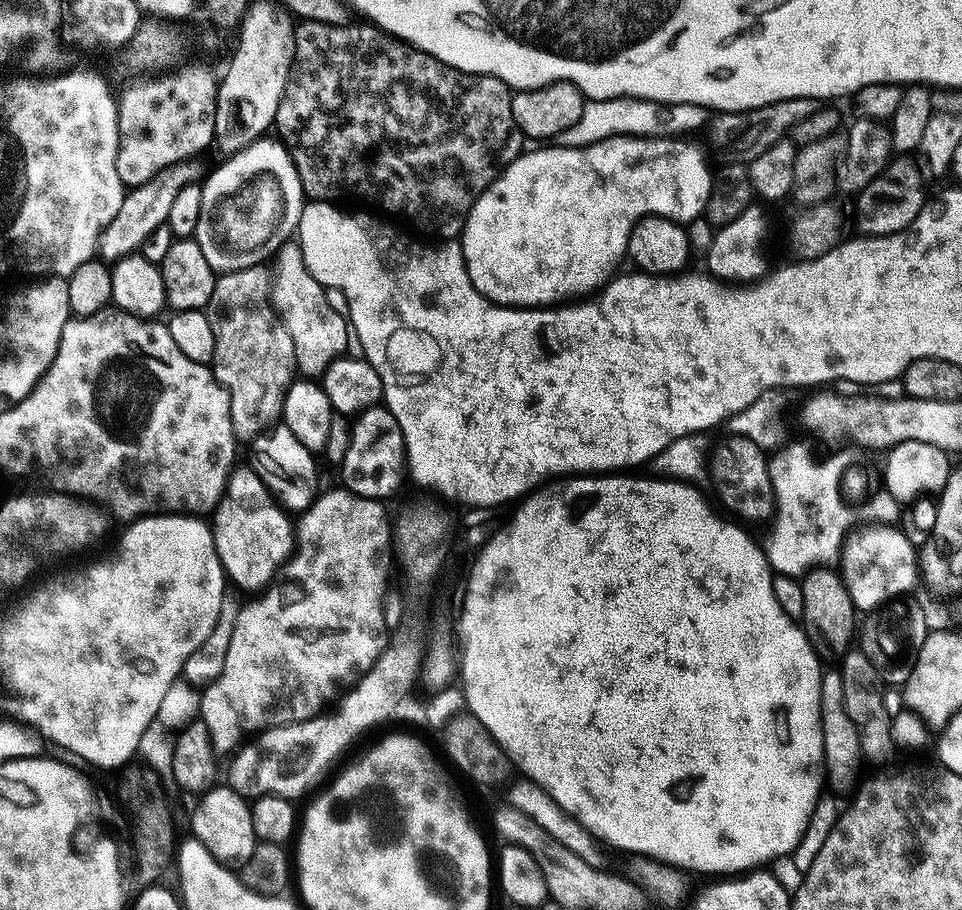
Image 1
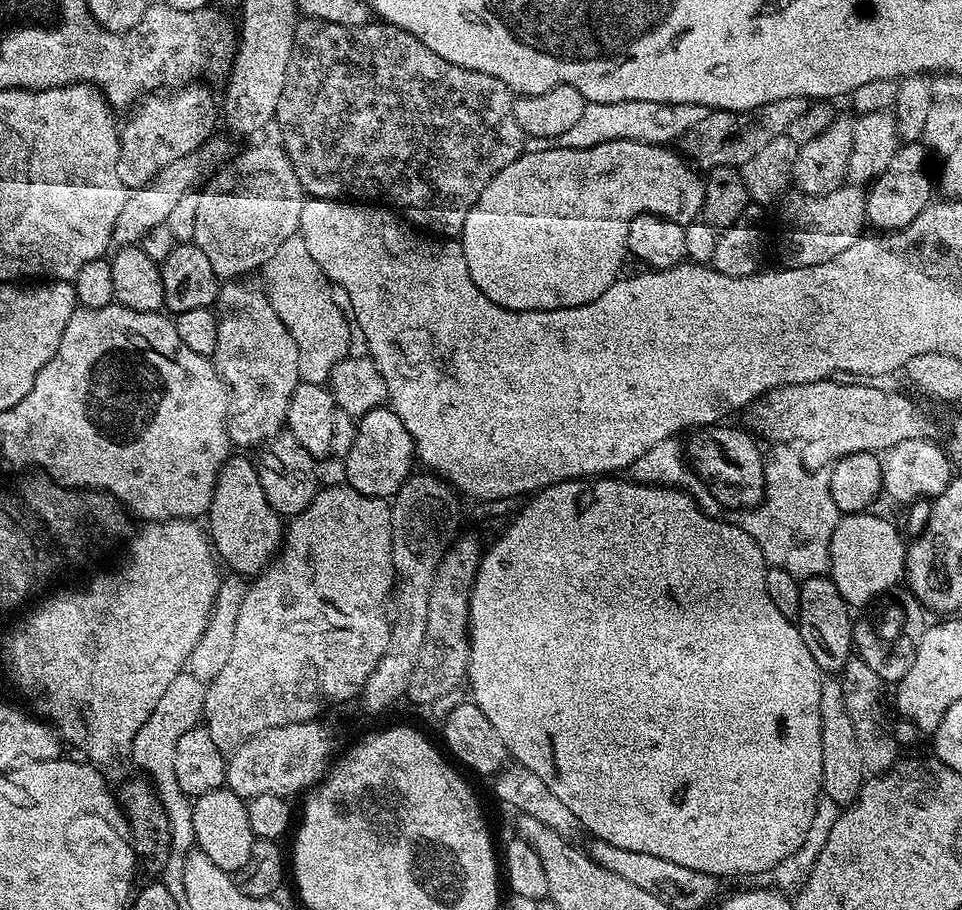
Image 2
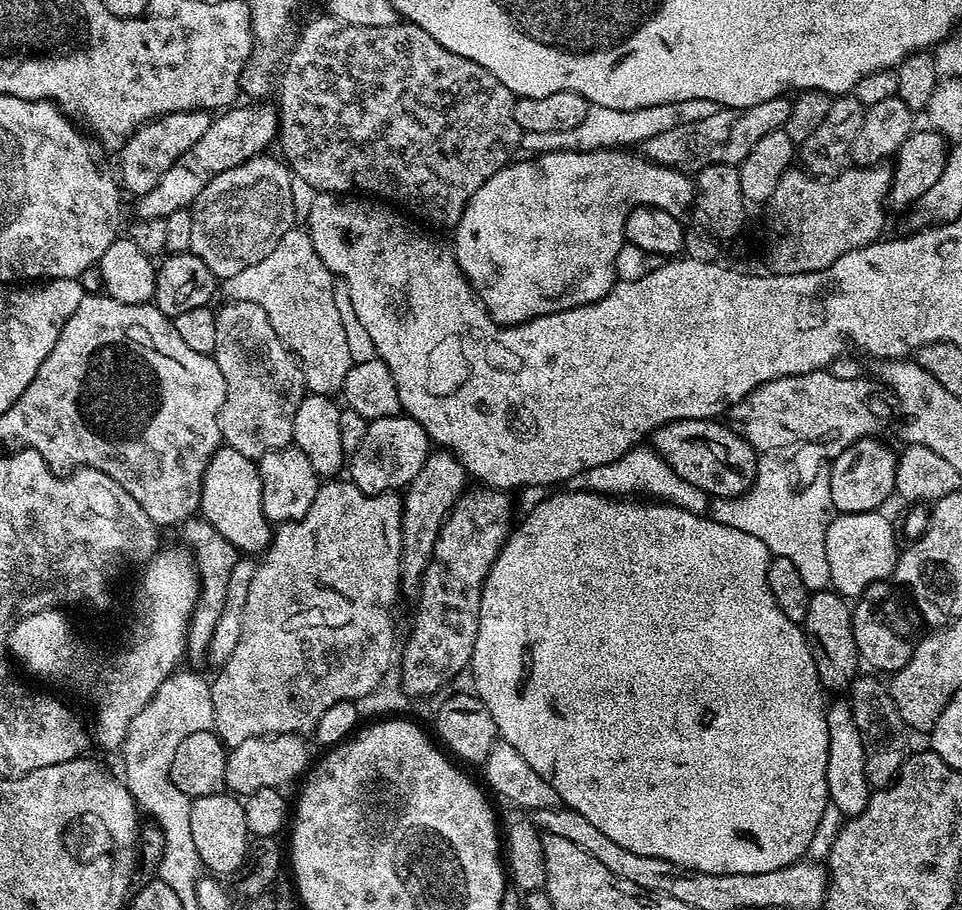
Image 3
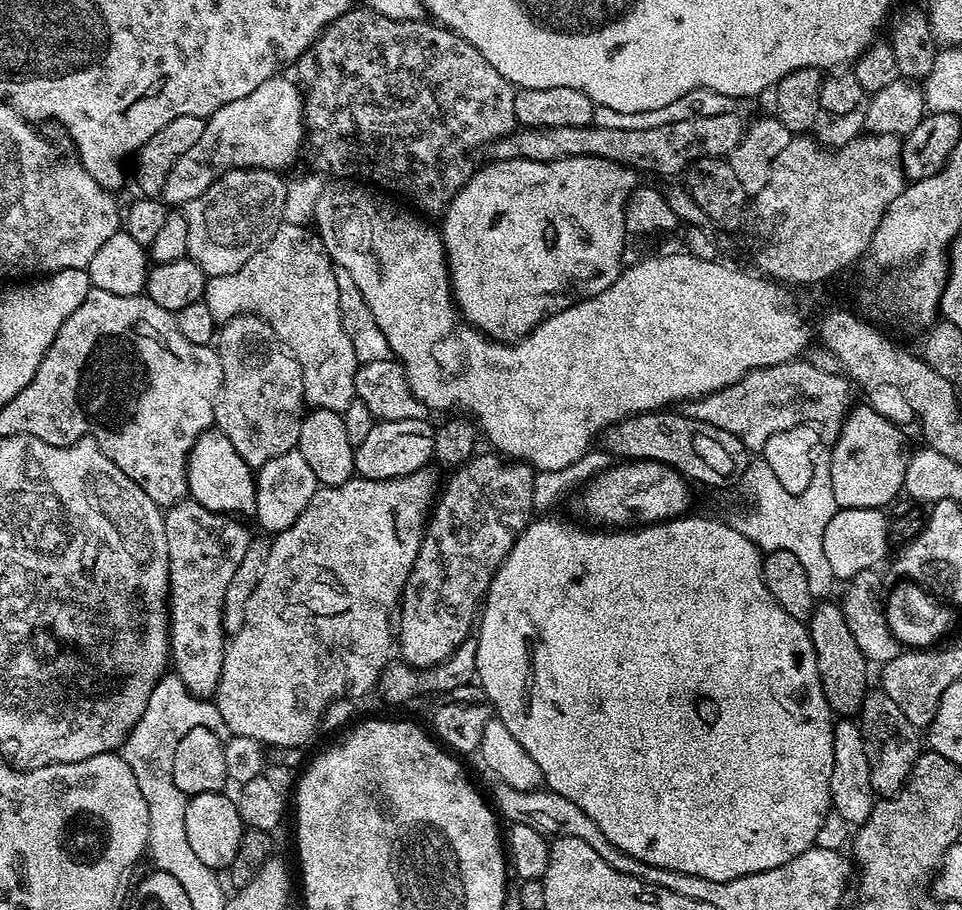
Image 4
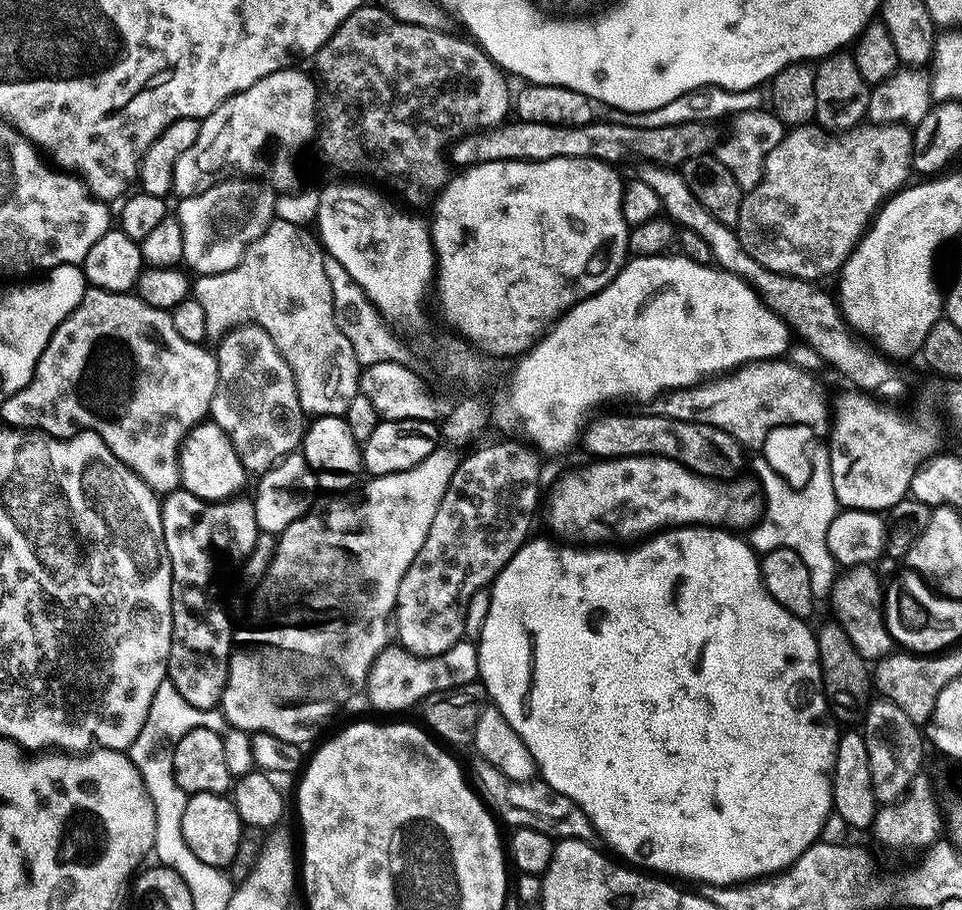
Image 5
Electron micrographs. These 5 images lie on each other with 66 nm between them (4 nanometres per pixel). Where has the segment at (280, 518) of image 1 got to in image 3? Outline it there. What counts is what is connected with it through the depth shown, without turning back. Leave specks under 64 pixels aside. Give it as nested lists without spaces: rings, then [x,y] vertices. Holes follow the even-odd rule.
[[[227,446],[217,448],[204,471],[199,515],[208,520],[226,542],[233,544],[237,553],[263,553],[272,543],[274,528],[262,510],[262,482],[257,461]]]

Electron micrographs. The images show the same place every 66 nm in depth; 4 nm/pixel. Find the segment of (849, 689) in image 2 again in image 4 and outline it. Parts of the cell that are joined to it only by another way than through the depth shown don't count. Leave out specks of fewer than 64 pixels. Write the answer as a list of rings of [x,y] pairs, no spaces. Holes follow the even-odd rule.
[[[883,690],[869,691],[864,697],[858,713],[858,723],[862,742],[866,742],[866,762],[870,762],[870,786],[873,792],[880,798],[898,795],[921,754],[921,729],[913,726],[910,718],[898,710],[894,698],[887,696]]]

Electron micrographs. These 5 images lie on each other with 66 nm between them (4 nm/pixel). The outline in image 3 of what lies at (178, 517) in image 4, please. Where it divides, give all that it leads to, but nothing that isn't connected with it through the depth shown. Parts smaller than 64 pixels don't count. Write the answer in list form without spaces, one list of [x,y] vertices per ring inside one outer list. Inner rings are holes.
[[[206,519],[185,520],[179,532],[184,539],[181,540],[183,547],[191,553],[192,562],[196,565],[196,575],[200,577],[200,592],[196,595],[196,605],[192,615],[188,617],[186,656],[189,661],[204,660],[208,655],[211,639],[214,637],[214,628],[223,612],[226,586],[229,585],[230,574],[238,559],[238,553],[236,547],[226,542],[226,538],[222,538],[222,534],[218,534],[218,530]]]

